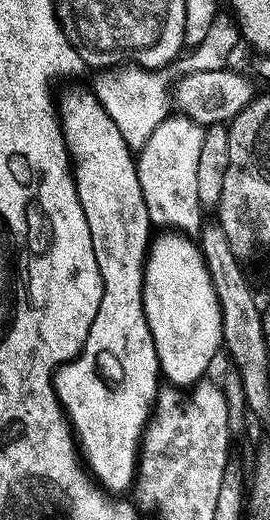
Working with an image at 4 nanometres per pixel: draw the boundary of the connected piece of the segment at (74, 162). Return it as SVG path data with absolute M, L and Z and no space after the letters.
M93 89L70 90L63 98L57 99L58 120L62 124L62 135L66 141L66 153L70 156L70 165L74 176L74 187L76 196L80 200L80 208L84 208L84 220L88 220L88 233L92 236L92 252L96 256L96 268L100 268L100 280L102 281L102 295L100 296L100 308L92 320L92 328L88 328L88 340L84 340L82 351L75 356L73 362L69 363L68 370L78 374L82 381L82 386L86 389L86 398L78 394L75 398L61 399L60 405L62 413L66 415L66 421L72 427L72 433L76 439L77 449L80 451L81 461L85 469L96 479L97 485L101 486L107 492L114 490L129 491L134 485L136 471L138 469L138 447L142 441L142 431L146 428L146 422L150 418L150 411L154 409L154 398L158 395L160 389L160 371L158 368L158 357L156 348L152 340L152 332L148 328L148 320L144 316L144 300L142 299L142 281L144 280L144 268L146 267L146 256L150 249L152 233L150 234L150 206L151 203L144 196L140 188L140 176L138 175L138 164L136 161L135 151L124 144L124 136L120 136L120 128L112 124L108 112L100 104L100 100L94 94Z

